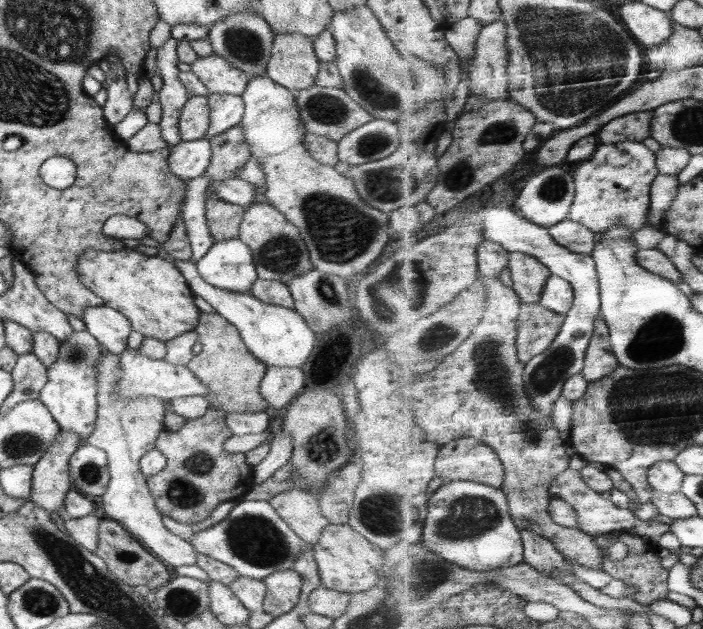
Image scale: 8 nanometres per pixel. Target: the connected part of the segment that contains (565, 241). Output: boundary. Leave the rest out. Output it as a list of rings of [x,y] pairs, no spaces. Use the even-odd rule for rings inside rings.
[[[570,218],[549,227],[550,234],[562,245],[570,247],[572,251],[593,254],[598,239],[598,233]]]

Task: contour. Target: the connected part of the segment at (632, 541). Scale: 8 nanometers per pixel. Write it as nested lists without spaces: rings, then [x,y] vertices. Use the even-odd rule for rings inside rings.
[[[616,531],[607,535],[597,536],[596,542],[604,552],[604,567],[609,574],[615,578],[624,580],[626,585],[636,586],[638,591],[632,595],[632,599],[637,600],[642,606],[651,606],[658,600],[668,600],[670,596],[669,579],[671,578],[671,570],[663,565],[663,558],[660,555],[662,546],[654,542],[646,541],[642,535],[636,535],[632,531]],[[614,542],[624,542],[628,546],[628,555],[626,559],[616,561],[608,555],[608,548]]]

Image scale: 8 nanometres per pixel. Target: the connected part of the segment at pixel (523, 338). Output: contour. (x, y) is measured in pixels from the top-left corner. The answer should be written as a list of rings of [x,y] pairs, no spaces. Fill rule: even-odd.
[[[523,302],[517,346],[520,361],[524,365],[528,366],[534,358],[545,354],[553,346],[567,322],[567,316],[541,303],[533,306]]]

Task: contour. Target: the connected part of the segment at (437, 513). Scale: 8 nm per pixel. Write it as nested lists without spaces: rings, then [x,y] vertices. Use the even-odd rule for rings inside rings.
[[[473,480],[448,481],[434,493],[429,502],[429,516],[422,542],[428,549],[440,553],[448,561],[479,572],[490,572],[502,567],[524,563],[525,544],[515,518],[511,515],[510,498],[504,489]]]

